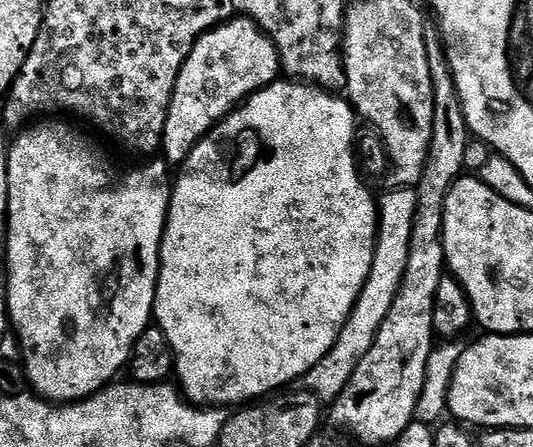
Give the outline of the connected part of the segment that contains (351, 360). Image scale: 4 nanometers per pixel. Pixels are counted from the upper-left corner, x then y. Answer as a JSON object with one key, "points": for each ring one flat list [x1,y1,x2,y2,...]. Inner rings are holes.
{"points":[[395,186,392,189,392,192,384,194,383,200,381,196,378,201,379,237,375,240,373,266,369,270,369,278,349,314,337,342,329,350,329,354,325,354,325,358,321,358,321,362,317,362,317,366,313,366,313,370,306,372,301,381,302,391,315,393,321,402,333,402,339,397,341,390,345,390,345,386,349,386,349,378,353,378,353,370,357,370,357,366,361,366,361,358,365,358,365,354,369,354,369,346,373,346,373,342,377,338,377,330,381,330,381,322,385,322,385,314,389,314,389,306,393,306,393,298,397,298,397,290,401,290,401,278,405,278,405,262,409,262,409,237,413,235,413,218,417,210,417,194,414,187]]}

